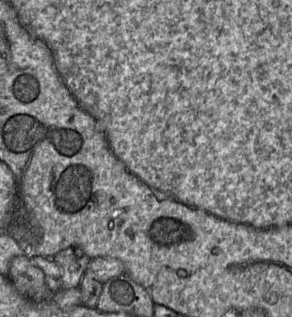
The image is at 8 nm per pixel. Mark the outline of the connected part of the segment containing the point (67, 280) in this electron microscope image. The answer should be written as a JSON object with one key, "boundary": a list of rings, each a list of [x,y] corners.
{"boundary":[[[69,247],[52,258],[62,270],[61,289],[79,288],[91,260],[79,247]]]}

